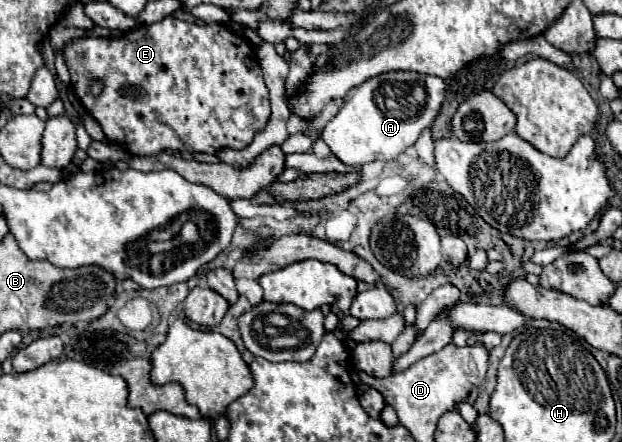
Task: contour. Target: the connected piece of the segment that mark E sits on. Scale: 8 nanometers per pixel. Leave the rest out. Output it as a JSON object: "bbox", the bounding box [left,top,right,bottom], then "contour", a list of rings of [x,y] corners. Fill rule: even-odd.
{"bbox":[63,16,271,156],"contour":[[[167,16],[161,22],[149,24],[149,26],[137,26],[129,32],[123,34],[123,38],[81,38],[81,40],[73,40],[63,48],[63,54],[67,58],[67,66],[71,72],[71,84],[77,92],[77,96],[81,98],[83,106],[91,112],[91,116],[101,124],[107,140],[123,146],[129,154],[141,154],[141,156],[149,156],[149,154],[159,154],[163,150],[181,150],[181,152],[201,152],[201,154],[217,154],[223,148],[233,148],[233,150],[241,150],[245,146],[249,146],[253,142],[253,136],[257,132],[261,132],[271,116],[271,108],[269,108],[269,90],[263,82],[263,74],[261,74],[261,66],[257,62],[255,50],[253,46],[233,34],[227,26],[223,24],[205,24],[205,26],[197,26],[197,24],[189,24],[185,20]],[[91,78],[103,78],[105,88],[101,92],[101,96],[93,96],[89,92],[89,80]],[[241,114],[241,124],[235,120],[235,116]]]}

